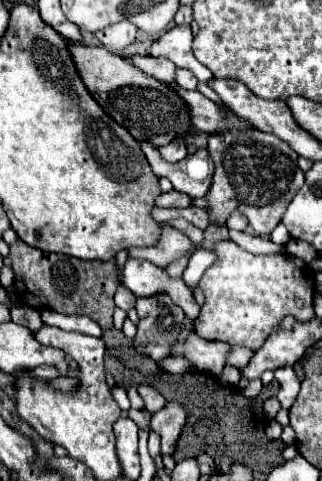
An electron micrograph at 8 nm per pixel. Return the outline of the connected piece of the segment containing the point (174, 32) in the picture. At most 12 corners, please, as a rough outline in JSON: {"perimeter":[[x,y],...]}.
{"perimeter":[[188,24],[164,32],[146,54],[192,70],[200,82],[212,72],[192,54]]}

